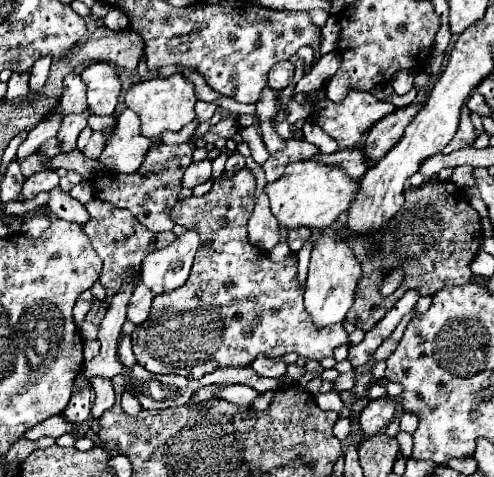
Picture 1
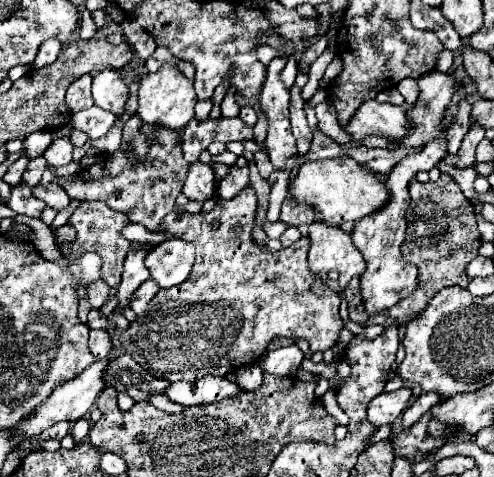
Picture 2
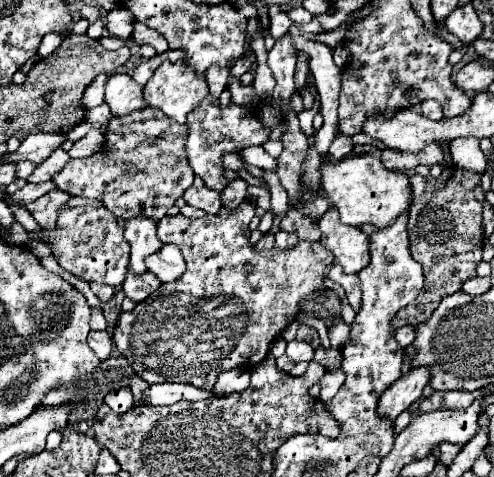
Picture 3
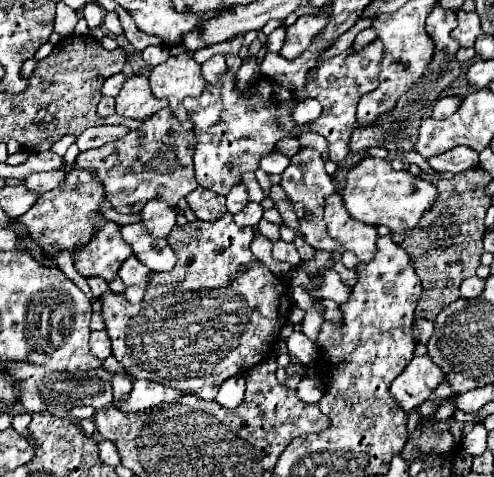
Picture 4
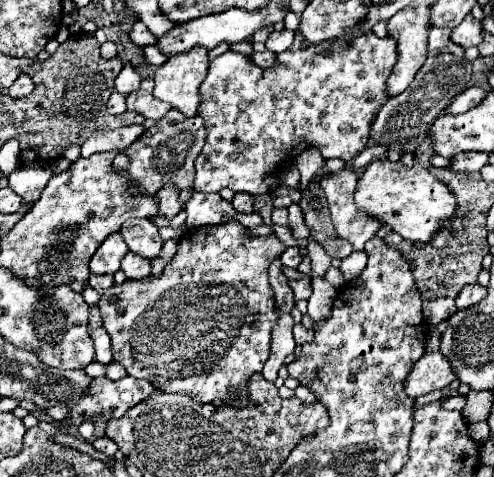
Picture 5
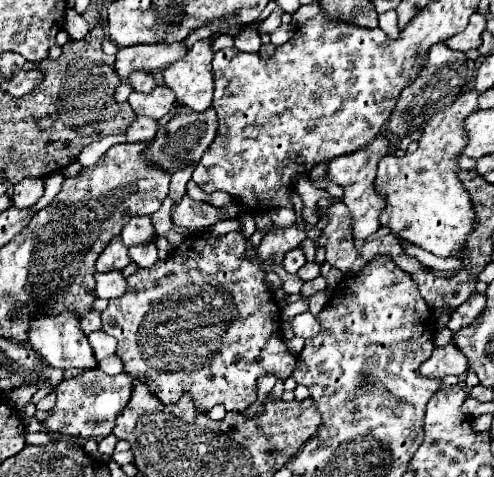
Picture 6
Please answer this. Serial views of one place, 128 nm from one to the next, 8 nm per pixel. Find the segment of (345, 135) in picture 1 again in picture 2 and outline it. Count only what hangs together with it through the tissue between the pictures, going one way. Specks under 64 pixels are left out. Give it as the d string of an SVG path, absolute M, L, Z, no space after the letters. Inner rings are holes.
M378 100L364 102L346 126L346 132L360 142L364 136L388 136L388 140L402 140L408 136L408 112L402 106L382 104Z

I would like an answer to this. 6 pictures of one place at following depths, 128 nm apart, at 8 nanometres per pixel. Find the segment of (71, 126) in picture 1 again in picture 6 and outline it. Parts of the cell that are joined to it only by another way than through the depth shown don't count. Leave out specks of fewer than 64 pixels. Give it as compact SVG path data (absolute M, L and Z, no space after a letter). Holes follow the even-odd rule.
M24 178L14 186L12 202L16 208L30 208L34 206L40 196L44 194L44 180L40 178Z

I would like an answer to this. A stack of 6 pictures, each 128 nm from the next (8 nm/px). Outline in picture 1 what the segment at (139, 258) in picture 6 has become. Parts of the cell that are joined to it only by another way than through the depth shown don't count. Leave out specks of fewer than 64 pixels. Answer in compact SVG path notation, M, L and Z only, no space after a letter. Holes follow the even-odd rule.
M138 284L132 298L130 298L130 306L128 306L128 320L132 320L136 326L142 324L148 314L150 314L150 304L152 304L152 292L148 288L144 288L144 284Z

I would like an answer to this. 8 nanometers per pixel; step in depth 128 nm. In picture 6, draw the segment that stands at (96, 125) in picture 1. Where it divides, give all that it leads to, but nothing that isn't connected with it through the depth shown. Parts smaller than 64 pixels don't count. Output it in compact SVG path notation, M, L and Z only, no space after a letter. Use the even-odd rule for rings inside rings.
M182 42L176 44L138 44L138 46L128 46L120 48L116 54L116 66L114 70L120 76L120 84L116 88L116 102L126 102L132 86L128 84L128 76L132 70L156 70L170 66L172 62L180 60L188 50L184 48Z

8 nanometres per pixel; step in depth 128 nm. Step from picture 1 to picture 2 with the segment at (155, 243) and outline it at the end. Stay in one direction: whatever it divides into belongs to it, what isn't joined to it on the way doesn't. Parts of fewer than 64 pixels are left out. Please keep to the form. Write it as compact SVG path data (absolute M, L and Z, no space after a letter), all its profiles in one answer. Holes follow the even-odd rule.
M80 202L80 206L74 210L74 214L70 216L68 224L76 230L76 240L72 240L72 244L60 244L58 248L62 252L62 256L80 256L80 252L96 252L102 258L102 270L100 270L100 278L110 286L116 288L120 284L120 276L124 270L124 258L130 250L130 242L126 238L122 238L122 228L128 224L128 216L124 216L124 212L116 212L112 208L108 208L104 202Z

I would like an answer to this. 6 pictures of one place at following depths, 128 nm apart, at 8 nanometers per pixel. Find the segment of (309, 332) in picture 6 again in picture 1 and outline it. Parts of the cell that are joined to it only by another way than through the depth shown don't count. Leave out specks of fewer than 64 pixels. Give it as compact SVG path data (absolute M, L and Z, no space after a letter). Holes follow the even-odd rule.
M258 356L258 358L252 362L252 368L254 368L260 376L280 378L280 376L286 376L288 364L286 364L284 360L276 360L276 358L268 358L268 356Z

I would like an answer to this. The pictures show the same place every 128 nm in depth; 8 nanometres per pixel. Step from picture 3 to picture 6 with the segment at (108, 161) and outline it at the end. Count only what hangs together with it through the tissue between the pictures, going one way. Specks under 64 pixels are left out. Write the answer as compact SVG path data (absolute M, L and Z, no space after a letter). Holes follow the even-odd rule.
M182 106L182 110L166 126L162 126L158 130L156 138L152 140L152 144L150 144L148 152L144 152L144 156L148 160L152 160L156 166L160 166L172 174L178 168L184 168L186 164L198 162L202 158L202 154L208 150L208 146L216 138L216 128L218 128L218 116L216 116L214 108L208 108L206 112L196 114L188 106Z

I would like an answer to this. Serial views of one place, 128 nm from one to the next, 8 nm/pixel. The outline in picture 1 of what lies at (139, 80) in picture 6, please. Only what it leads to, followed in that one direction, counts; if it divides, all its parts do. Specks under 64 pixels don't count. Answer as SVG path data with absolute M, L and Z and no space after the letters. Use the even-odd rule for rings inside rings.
M72 72L64 78L64 94L62 94L62 100L60 100L60 108L62 108L64 116L88 110L84 92L86 92L84 80L80 78L78 72Z

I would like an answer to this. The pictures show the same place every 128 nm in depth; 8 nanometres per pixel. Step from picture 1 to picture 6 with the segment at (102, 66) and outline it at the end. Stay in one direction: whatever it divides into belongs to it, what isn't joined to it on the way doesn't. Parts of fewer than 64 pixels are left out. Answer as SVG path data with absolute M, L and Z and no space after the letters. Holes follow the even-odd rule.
M158 86L154 92L150 94L142 94L142 92L132 92L128 98L132 110L138 116L150 116L154 120L160 120L162 116L166 116L170 112L170 108L176 102L176 94L166 88L166 86Z

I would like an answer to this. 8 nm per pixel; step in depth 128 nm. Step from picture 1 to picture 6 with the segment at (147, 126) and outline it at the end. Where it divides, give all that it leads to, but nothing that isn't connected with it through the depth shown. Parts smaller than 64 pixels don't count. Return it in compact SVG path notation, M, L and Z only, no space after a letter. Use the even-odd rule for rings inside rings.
M196 42L184 58L164 70L164 82L176 92L176 100L194 112L204 112L212 104L212 42Z

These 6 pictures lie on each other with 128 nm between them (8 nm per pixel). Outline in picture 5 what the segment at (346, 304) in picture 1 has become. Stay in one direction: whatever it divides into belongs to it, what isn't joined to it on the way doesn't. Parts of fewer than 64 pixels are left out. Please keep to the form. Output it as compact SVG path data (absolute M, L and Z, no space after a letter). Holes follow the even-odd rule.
M346 164L340 172L324 176L320 180L320 186L326 194L336 234L348 240L354 250L364 250L364 244L378 232L382 224L376 218L360 212L360 208L356 208L354 190L358 178L358 172Z

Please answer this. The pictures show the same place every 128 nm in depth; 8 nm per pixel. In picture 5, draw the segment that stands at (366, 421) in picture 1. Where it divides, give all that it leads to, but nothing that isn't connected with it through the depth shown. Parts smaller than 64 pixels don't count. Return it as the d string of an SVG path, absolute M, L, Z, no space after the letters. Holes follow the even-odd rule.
M426 352L412 368L404 388L408 396L418 398L432 390L442 390L456 380L456 372L452 372L452 364L440 352Z

